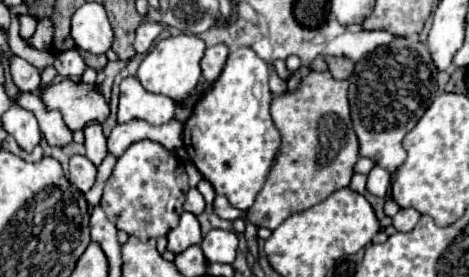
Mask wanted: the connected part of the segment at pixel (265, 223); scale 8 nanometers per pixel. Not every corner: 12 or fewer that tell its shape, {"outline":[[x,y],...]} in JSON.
{"outline":[[347,80],[271,102],[281,156],[247,222],[275,230],[349,186]]}

